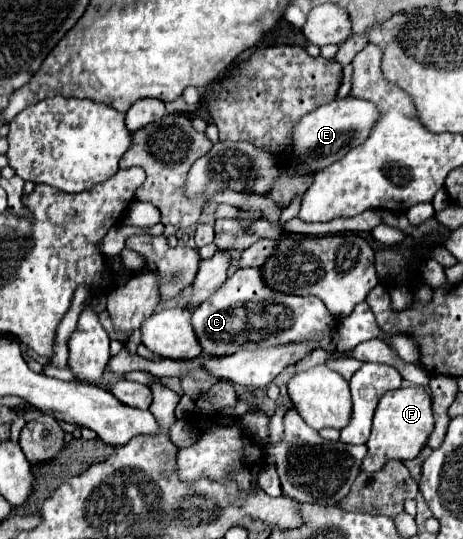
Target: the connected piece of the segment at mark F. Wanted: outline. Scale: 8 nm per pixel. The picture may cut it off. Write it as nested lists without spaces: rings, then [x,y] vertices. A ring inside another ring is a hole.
[[[410,386],[410,388],[398,388],[394,392],[388,392],[382,396],[374,422],[372,432],[366,442],[368,454],[362,462],[364,472],[376,472],[380,470],[388,460],[412,460],[418,456],[418,452],[426,446],[428,436],[434,430],[434,416],[432,416],[432,402],[424,388]]]

